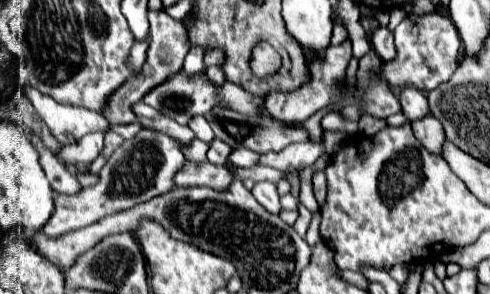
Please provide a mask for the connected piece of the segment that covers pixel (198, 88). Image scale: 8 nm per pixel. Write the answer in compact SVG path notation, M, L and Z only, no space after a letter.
M177 73L175 77L171 77L169 81L165 81L163 85L155 87L151 93L147 93L143 97L143 101L155 109L159 109L161 115L175 119L181 125L187 125L191 121L191 117L195 115L205 115L207 111L211 111L215 105L227 105L239 113L245 115L255 115L257 113L257 105L261 103L259 97L247 93L245 89L241 89L239 85L233 83L225 83L223 87L215 87L203 73L195 75L195 77L187 77L185 73Z

